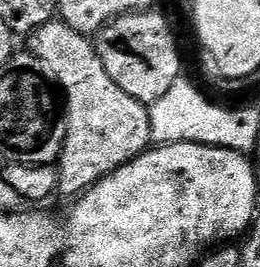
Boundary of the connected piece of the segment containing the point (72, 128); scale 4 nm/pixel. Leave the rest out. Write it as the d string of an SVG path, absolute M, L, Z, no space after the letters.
M52 19L40 29L30 34L29 51L43 64L52 81L61 90L61 96L67 110L67 134L63 150L57 162L59 170L58 192L69 199L75 199L87 189L91 189L105 175L125 167L134 157L147 152L152 144L151 115L148 106L143 105L133 95L125 95L113 79L109 79L109 71L105 71L105 63L97 55L92 38L86 33L73 31L64 21Z

